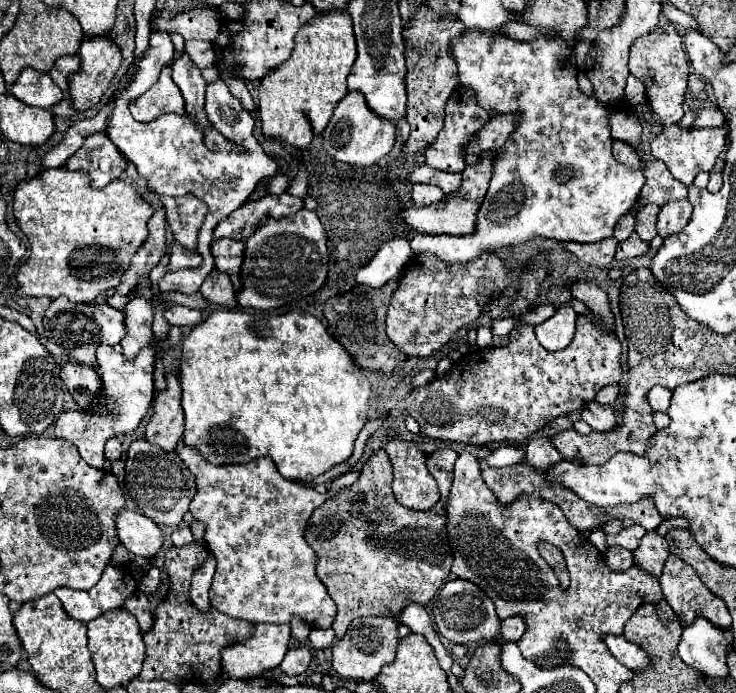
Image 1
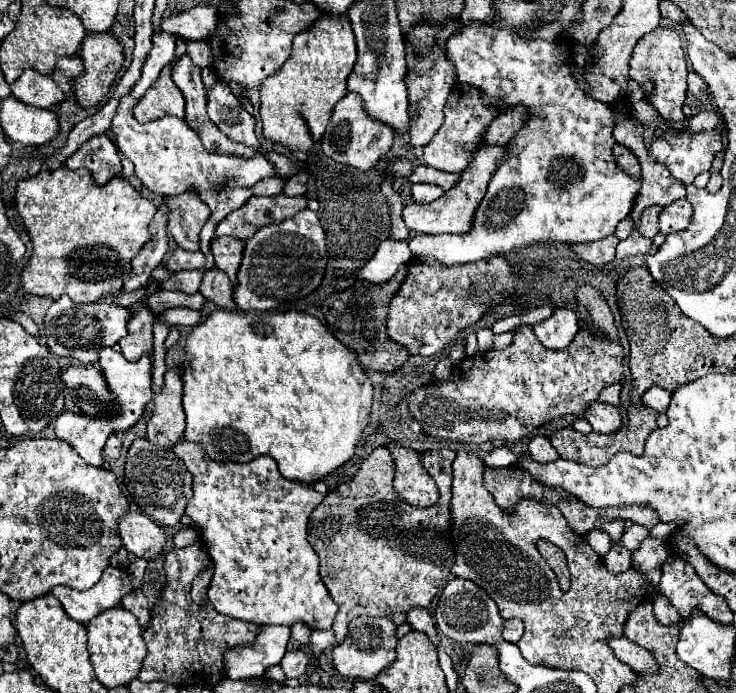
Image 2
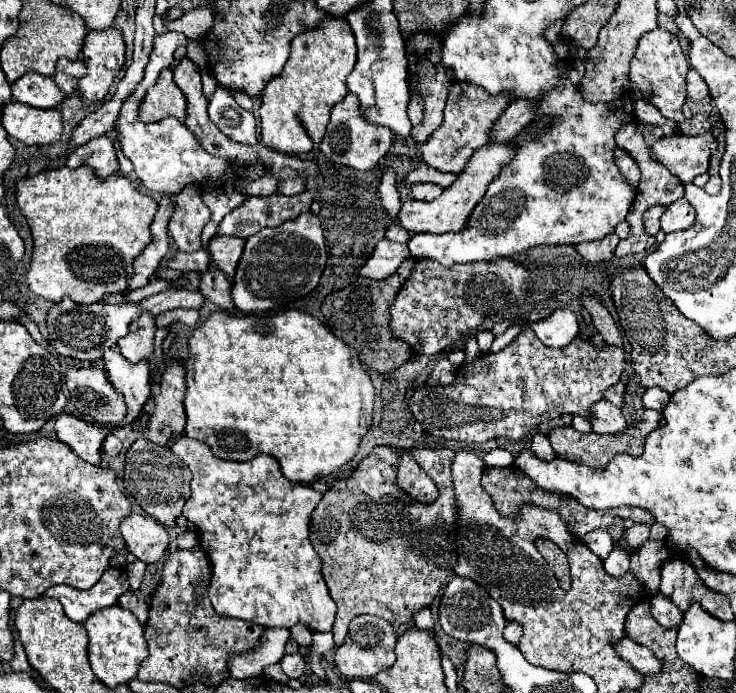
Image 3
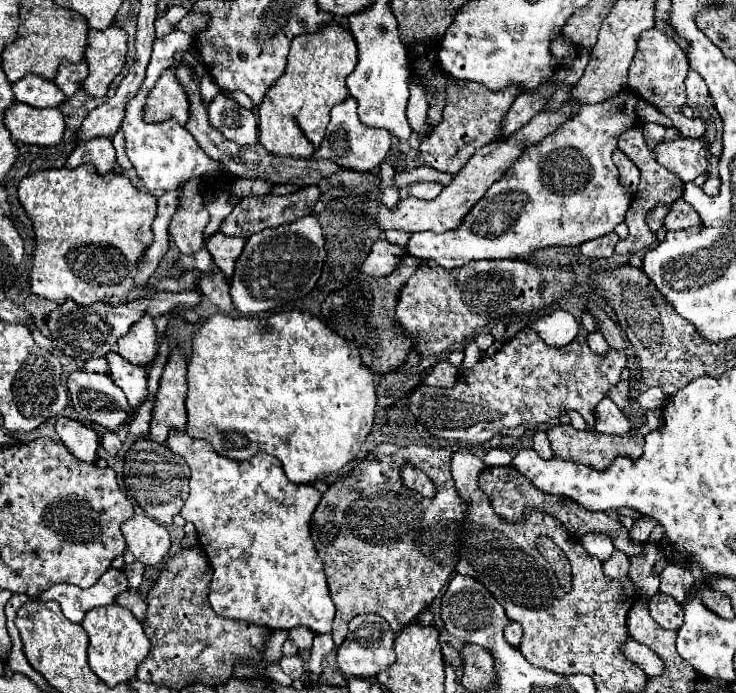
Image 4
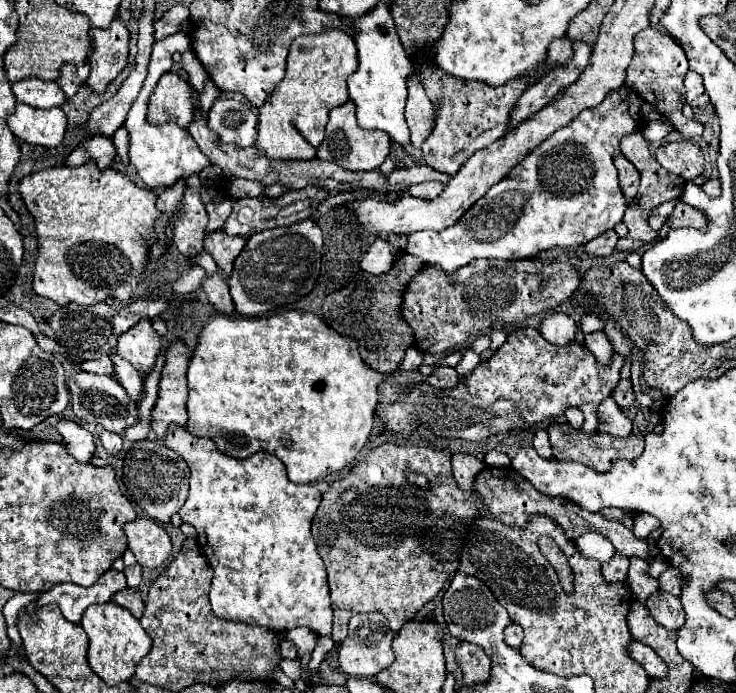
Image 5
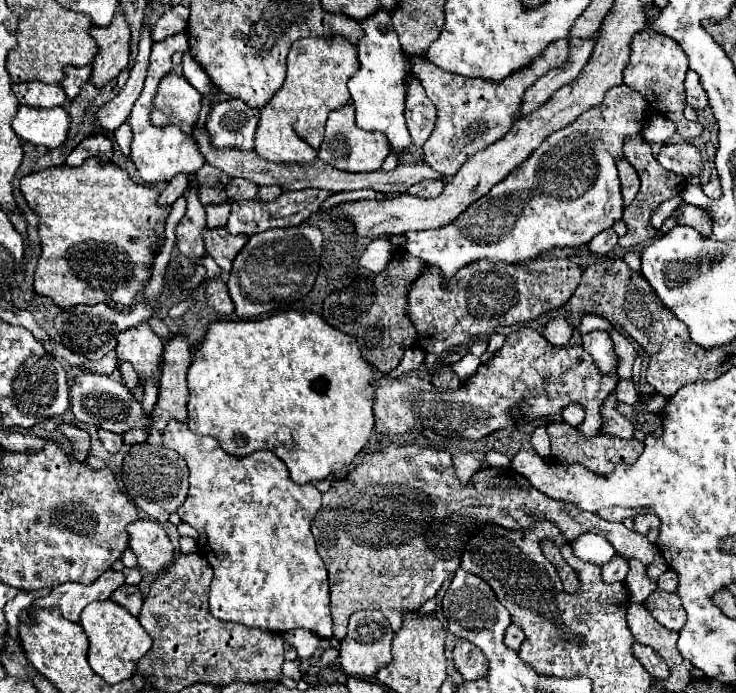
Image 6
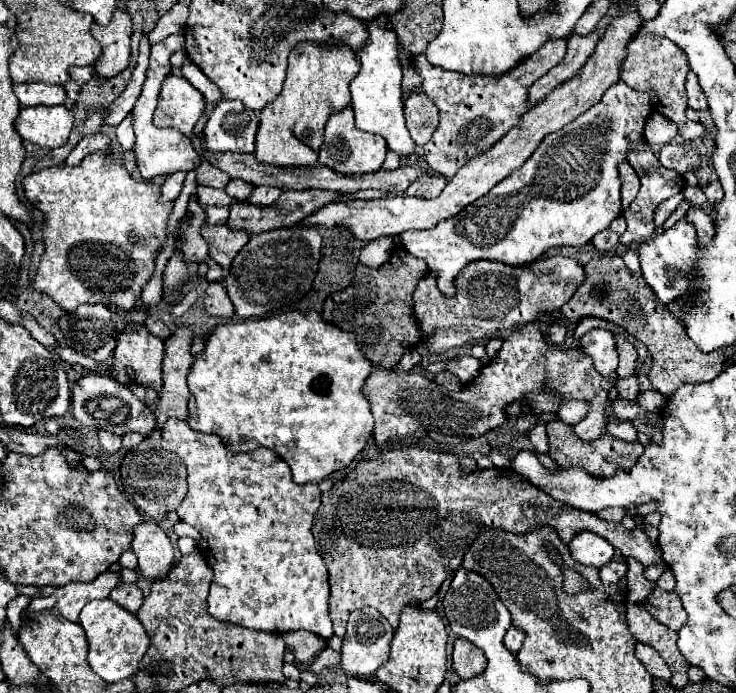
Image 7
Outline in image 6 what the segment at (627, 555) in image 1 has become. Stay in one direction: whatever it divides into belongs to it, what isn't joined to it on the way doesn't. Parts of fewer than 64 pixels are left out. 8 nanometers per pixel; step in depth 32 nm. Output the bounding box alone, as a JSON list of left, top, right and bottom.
[602,556,628,582]

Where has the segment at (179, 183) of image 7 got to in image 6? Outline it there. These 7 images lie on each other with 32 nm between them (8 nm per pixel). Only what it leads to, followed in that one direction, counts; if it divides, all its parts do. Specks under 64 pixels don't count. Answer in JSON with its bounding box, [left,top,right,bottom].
[158,176,188,208]

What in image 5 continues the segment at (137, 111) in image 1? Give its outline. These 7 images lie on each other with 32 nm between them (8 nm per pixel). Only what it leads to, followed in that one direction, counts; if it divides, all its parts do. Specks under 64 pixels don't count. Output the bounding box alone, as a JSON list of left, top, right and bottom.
[146,72,192,128]

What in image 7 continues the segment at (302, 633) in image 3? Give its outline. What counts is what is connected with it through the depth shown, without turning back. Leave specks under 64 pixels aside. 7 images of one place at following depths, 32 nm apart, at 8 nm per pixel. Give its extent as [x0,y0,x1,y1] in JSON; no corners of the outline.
[282,630,324,664]

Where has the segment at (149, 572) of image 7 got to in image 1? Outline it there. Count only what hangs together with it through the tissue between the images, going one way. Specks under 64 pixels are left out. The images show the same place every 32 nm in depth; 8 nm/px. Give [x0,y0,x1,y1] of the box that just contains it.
[116,510,162,558]

